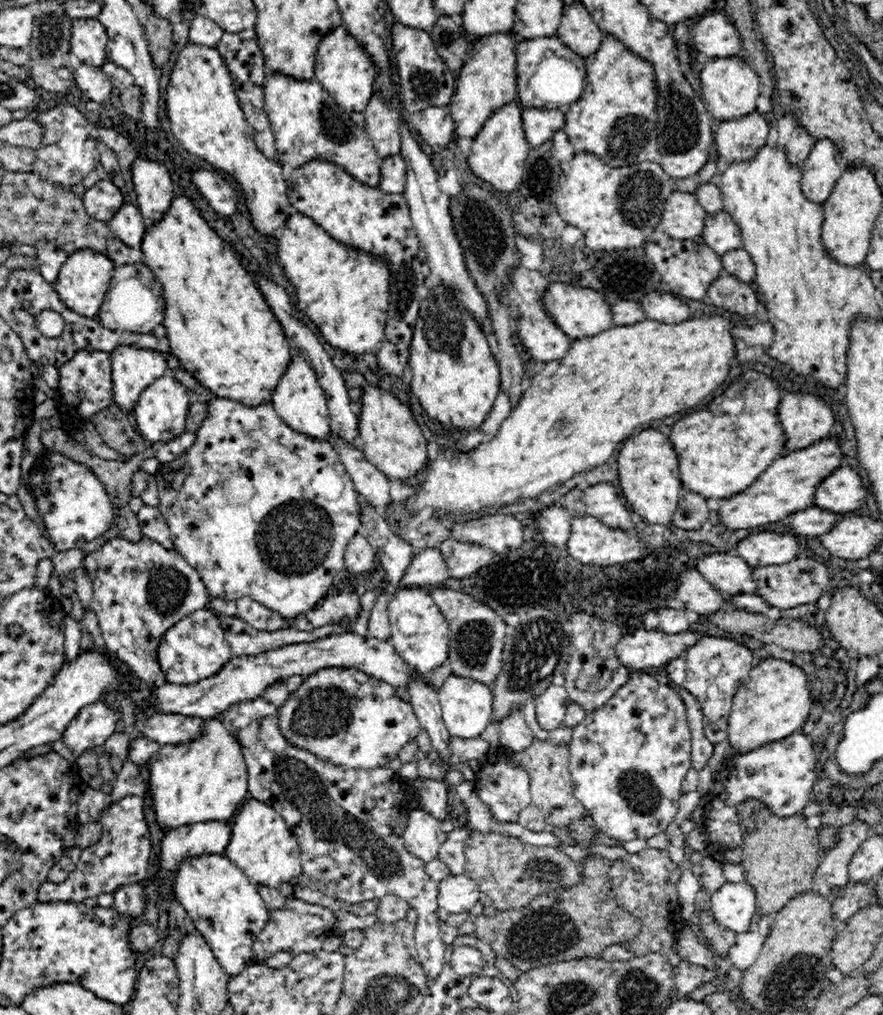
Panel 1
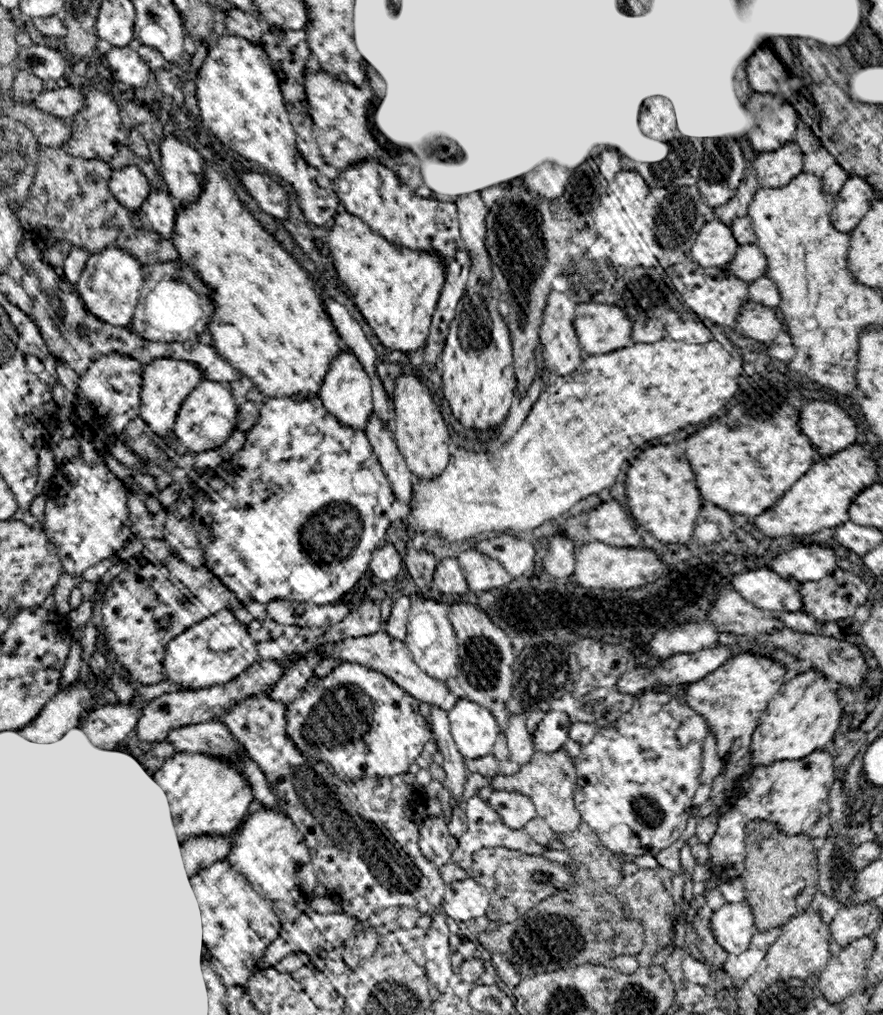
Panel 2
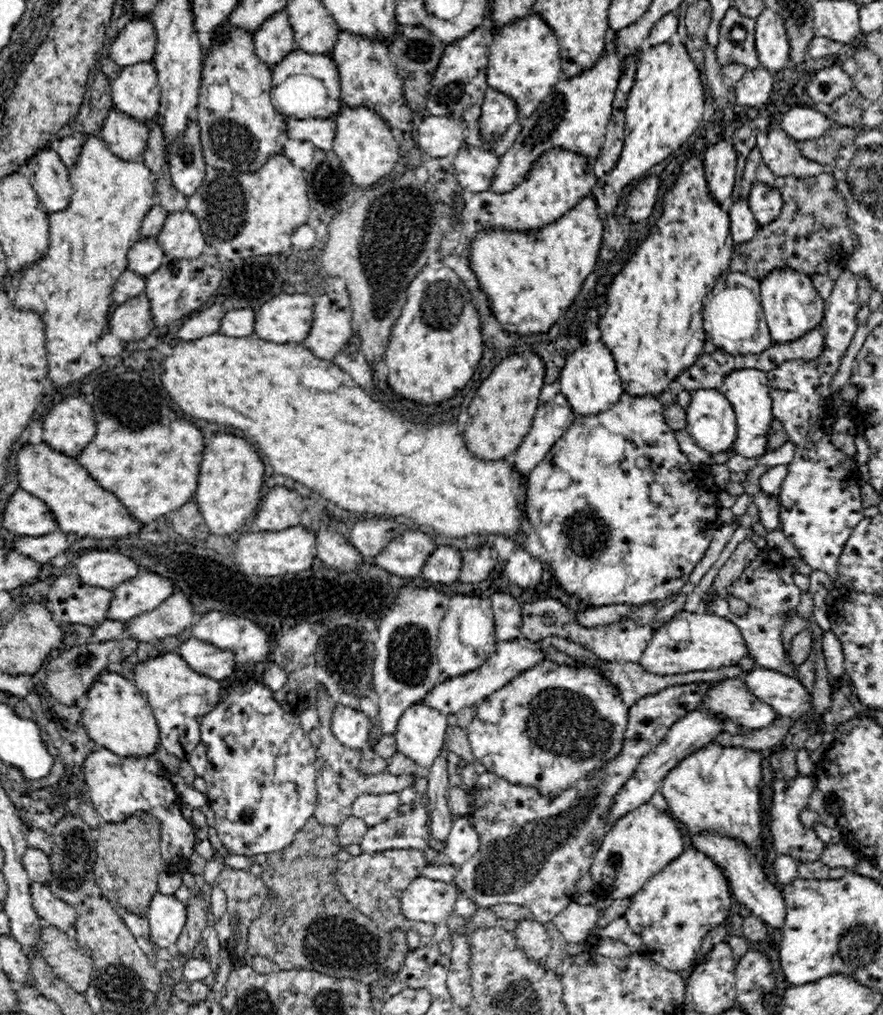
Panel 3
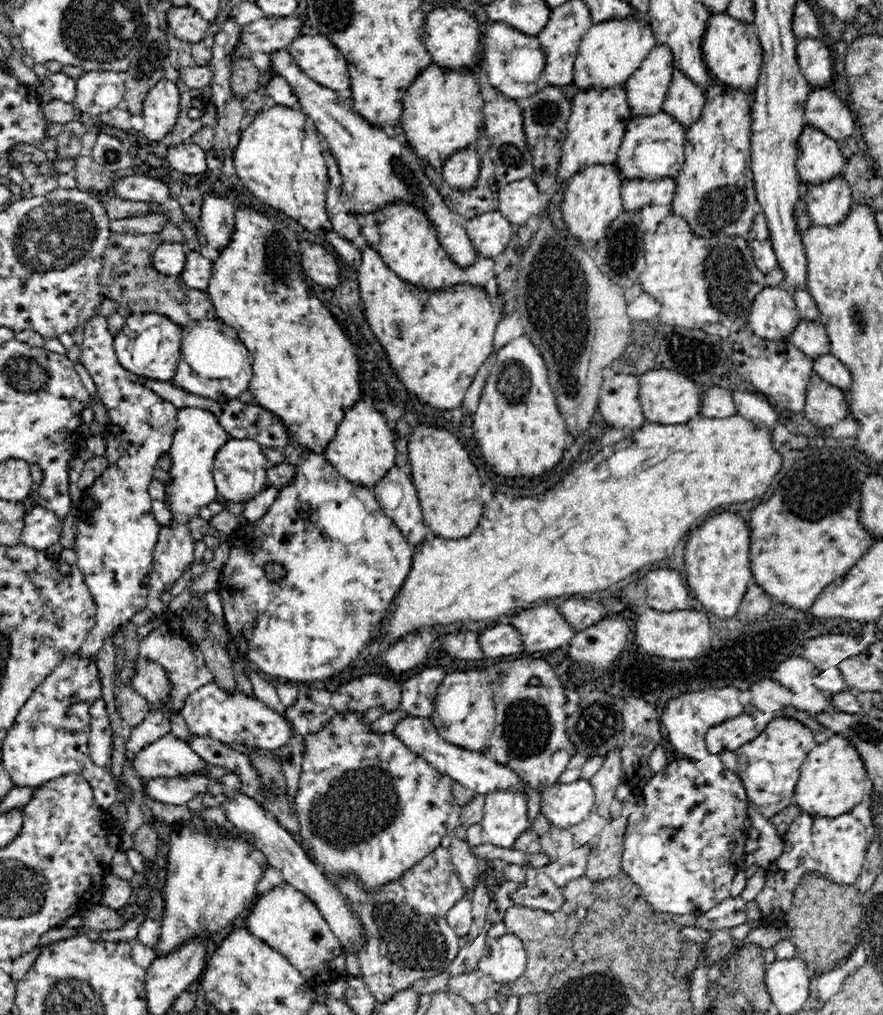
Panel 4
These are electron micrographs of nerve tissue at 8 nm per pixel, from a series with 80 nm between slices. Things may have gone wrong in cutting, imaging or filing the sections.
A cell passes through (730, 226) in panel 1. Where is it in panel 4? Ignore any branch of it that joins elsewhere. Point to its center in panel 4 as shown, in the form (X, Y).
(811, 337)

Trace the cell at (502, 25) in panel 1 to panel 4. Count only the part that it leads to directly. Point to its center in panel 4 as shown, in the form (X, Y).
(613, 50)

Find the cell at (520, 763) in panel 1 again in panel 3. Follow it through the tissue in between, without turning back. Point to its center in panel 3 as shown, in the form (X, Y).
(337, 781)

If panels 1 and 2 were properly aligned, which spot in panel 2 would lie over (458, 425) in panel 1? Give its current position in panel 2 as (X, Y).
(477, 437)

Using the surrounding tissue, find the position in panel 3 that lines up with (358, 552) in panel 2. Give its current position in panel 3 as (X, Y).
(555, 552)

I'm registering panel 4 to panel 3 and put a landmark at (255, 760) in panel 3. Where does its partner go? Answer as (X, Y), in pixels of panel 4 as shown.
(688, 821)

